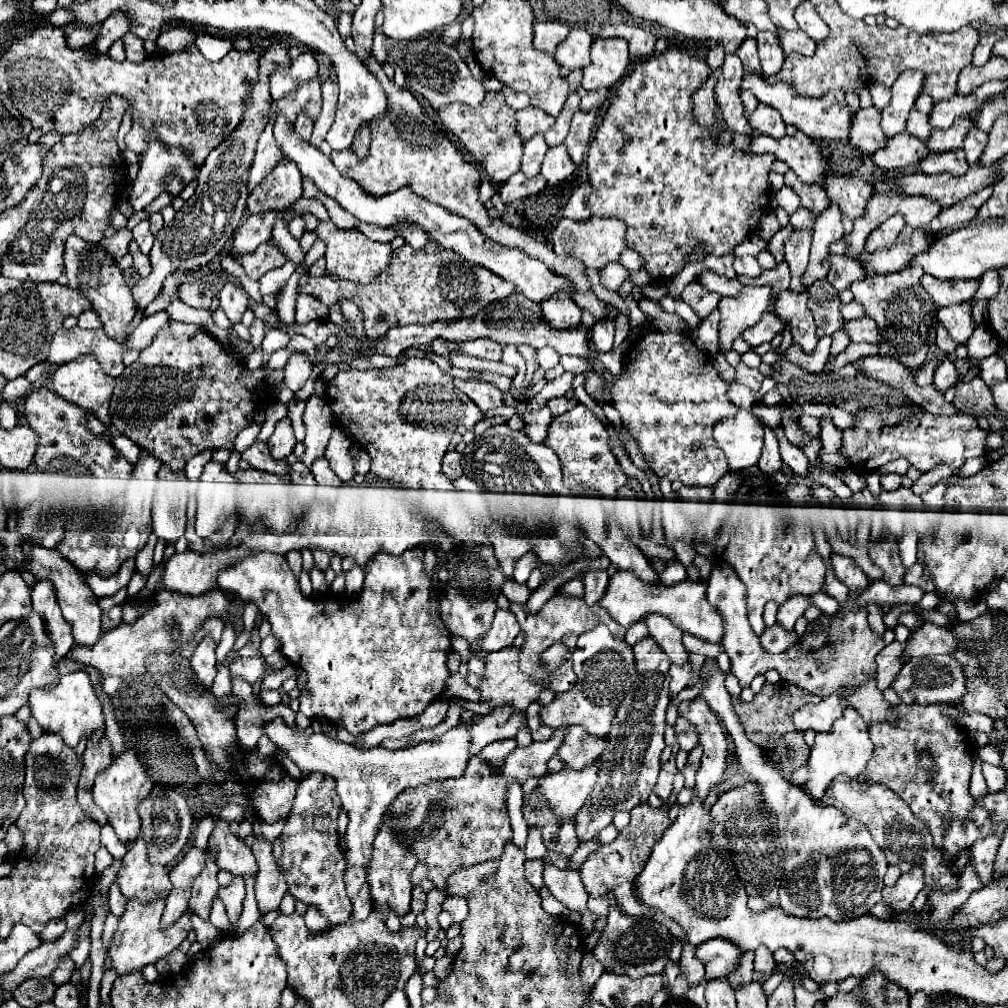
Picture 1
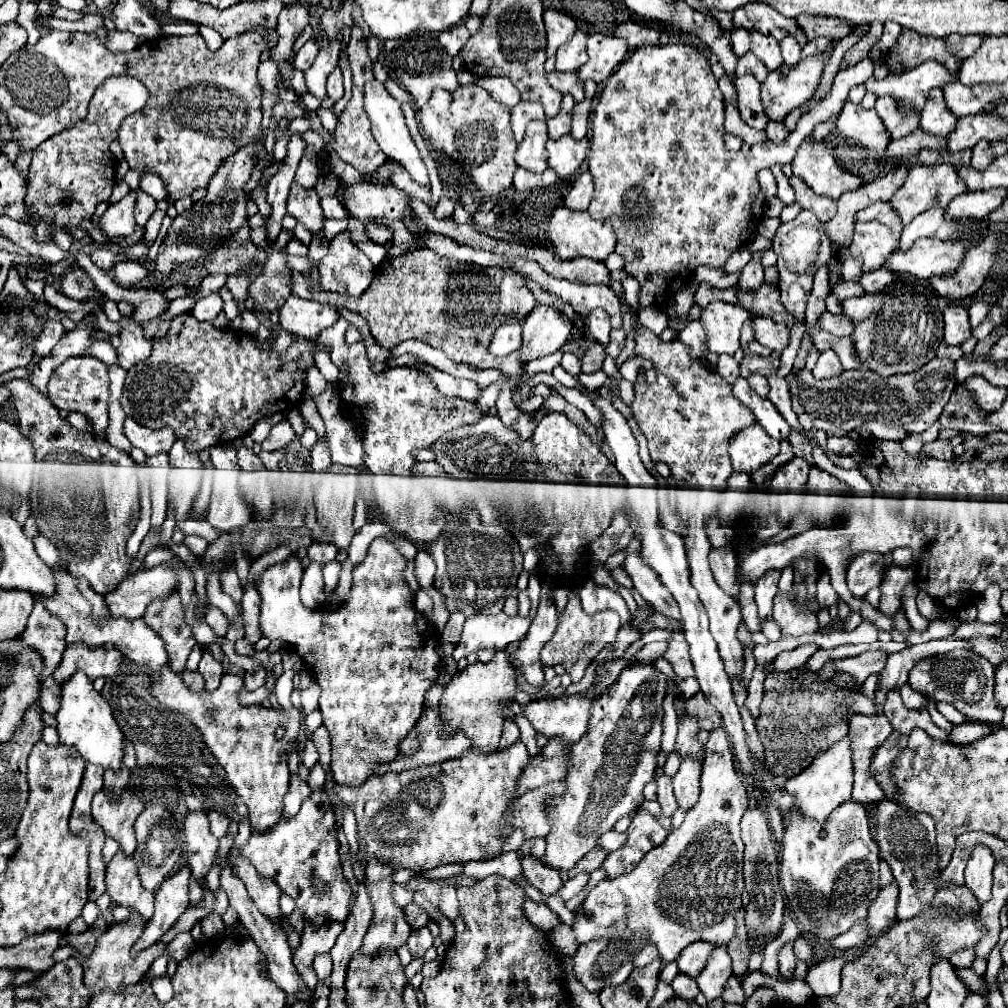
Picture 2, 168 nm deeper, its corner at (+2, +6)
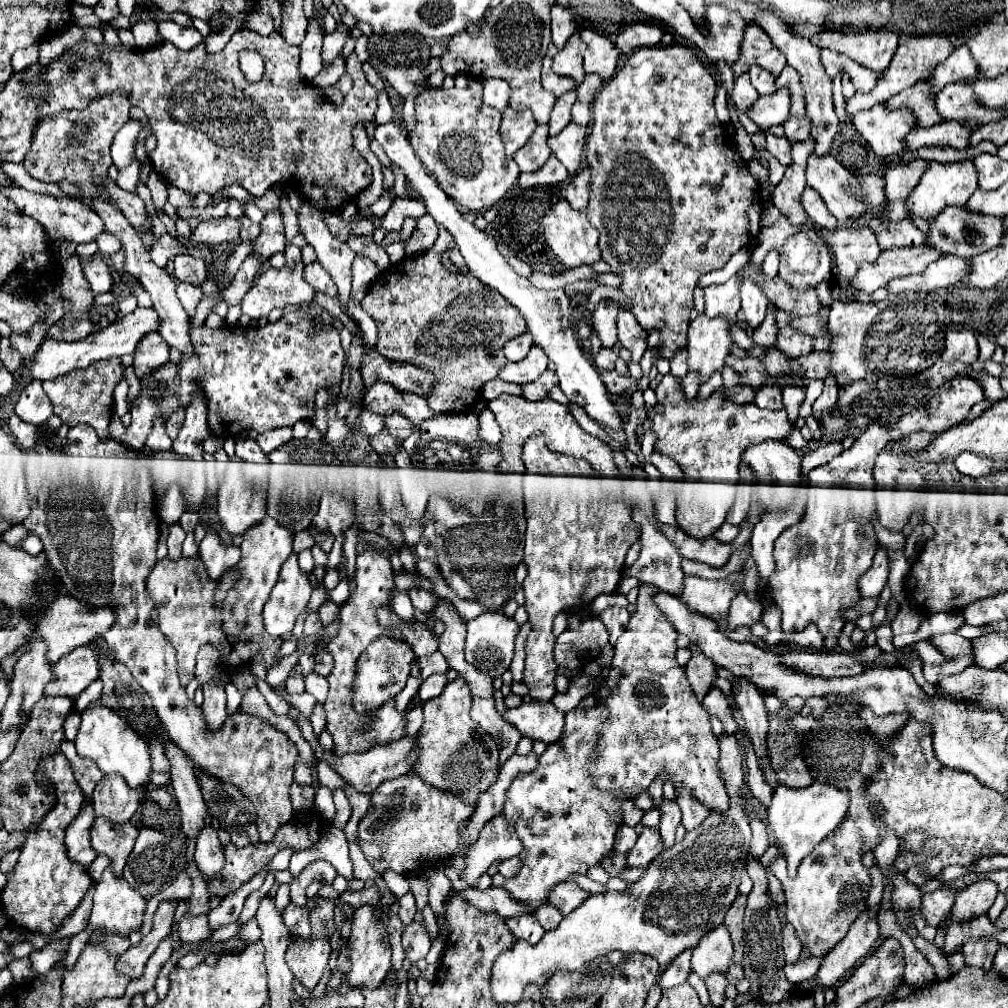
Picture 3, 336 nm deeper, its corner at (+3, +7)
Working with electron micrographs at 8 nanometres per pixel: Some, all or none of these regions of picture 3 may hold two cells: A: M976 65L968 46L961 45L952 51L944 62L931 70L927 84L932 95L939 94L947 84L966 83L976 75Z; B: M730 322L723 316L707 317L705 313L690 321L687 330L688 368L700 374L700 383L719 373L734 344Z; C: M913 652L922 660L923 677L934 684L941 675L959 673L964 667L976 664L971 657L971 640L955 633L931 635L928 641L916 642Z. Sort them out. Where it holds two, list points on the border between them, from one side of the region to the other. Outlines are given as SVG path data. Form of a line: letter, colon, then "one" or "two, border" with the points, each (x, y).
A: one
B: one
C: two, border (926, 641), (929, 641), (945, 656), (970, 656)

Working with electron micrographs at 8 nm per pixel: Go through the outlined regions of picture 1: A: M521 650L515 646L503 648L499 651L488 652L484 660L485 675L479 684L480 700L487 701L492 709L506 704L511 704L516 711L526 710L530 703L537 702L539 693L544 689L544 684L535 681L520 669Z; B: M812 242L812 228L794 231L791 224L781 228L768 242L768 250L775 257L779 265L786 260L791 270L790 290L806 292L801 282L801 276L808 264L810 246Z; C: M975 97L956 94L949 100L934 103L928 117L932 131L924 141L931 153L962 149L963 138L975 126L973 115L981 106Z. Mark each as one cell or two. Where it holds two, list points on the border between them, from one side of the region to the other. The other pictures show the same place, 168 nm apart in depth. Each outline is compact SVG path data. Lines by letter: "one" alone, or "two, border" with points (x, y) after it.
A: one
B: two, border (794, 231), (783, 242), (783, 257), (785, 259)
C: two, border (972, 117), (969, 115), (959, 116), (946, 128), (932, 128)

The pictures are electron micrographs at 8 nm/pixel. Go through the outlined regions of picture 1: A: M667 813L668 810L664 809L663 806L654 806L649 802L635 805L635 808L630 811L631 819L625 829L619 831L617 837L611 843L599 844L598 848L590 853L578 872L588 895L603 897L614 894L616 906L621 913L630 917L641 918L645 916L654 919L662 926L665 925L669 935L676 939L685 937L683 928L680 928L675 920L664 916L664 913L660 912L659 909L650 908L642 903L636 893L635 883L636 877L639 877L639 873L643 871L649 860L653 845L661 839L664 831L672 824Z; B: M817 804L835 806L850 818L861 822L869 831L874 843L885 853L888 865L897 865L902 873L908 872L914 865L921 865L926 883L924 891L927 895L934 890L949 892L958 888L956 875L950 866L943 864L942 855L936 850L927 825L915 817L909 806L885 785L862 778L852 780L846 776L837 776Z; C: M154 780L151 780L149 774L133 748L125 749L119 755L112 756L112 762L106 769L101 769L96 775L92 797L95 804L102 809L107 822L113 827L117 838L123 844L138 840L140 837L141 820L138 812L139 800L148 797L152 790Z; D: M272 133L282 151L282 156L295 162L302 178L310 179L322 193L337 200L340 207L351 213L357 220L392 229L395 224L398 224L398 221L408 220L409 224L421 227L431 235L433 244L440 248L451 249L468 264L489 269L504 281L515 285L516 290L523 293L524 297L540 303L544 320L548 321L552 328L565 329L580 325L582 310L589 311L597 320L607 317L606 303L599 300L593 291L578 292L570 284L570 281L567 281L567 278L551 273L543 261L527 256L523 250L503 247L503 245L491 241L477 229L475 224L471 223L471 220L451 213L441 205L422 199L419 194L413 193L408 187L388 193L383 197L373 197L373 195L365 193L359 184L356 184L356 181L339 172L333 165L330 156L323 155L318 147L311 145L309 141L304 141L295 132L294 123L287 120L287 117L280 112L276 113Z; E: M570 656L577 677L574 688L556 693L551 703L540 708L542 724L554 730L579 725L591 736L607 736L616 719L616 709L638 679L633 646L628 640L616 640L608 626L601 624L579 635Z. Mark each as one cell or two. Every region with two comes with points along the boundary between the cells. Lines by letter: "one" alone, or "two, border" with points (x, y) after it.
A: one
B: one
C: one
D: two, border (539, 302), (556, 292), (564, 291), (582, 309)
E: one

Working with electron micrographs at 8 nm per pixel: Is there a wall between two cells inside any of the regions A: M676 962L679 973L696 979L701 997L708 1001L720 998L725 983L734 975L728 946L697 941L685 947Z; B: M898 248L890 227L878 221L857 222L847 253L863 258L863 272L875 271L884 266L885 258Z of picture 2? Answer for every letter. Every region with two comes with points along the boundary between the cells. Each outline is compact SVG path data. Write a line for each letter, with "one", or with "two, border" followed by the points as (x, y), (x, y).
A: two, border (714, 946), (705, 962), (696, 978)
B: one

